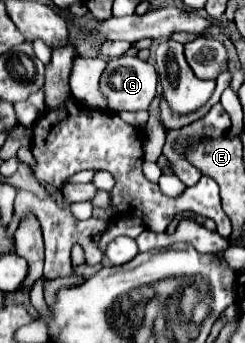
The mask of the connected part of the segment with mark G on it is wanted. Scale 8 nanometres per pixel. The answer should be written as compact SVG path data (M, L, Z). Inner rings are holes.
M133 55L111 59L101 77L101 91L111 111L149 109L157 87L157 71Z

